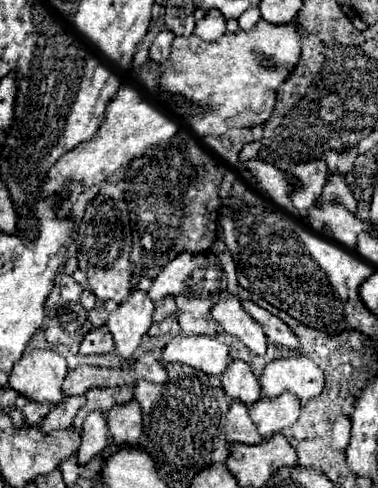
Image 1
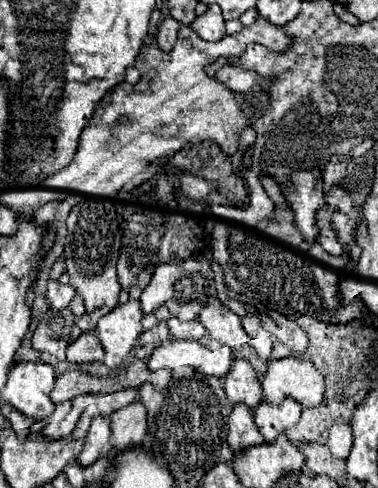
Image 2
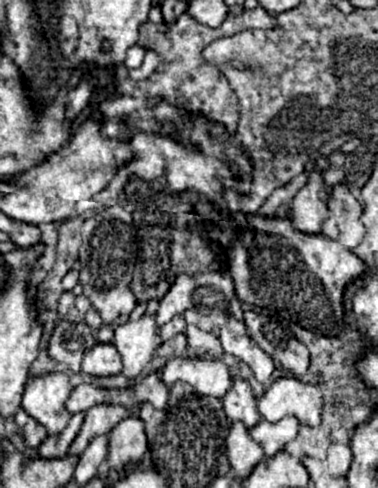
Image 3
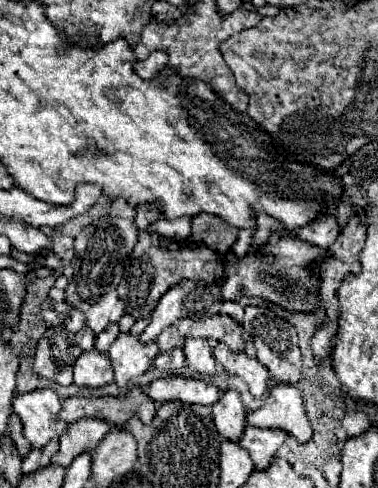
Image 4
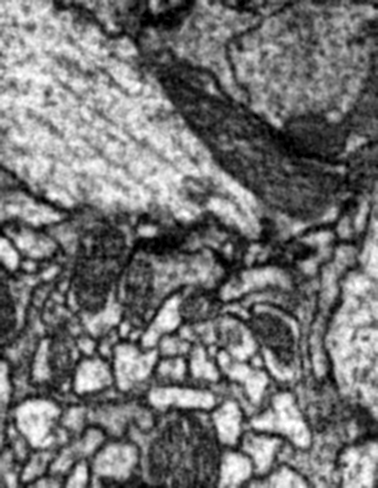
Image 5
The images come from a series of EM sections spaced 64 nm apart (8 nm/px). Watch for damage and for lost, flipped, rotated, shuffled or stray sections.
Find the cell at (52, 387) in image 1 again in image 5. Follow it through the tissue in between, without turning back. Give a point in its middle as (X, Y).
(37, 419)

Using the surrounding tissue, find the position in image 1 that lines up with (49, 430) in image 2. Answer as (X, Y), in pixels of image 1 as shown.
(44, 432)

